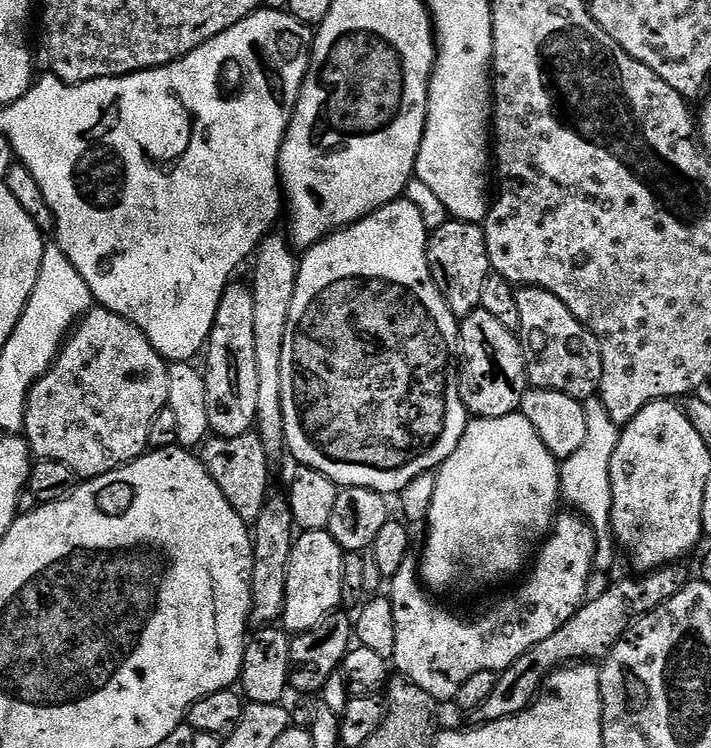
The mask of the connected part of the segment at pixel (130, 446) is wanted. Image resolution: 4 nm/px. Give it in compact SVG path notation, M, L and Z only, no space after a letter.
M93 307L91 312L80 317L74 331L65 339L60 355L56 357L52 367L28 392L28 401L24 407L23 439L26 441L33 457L62 462L66 466L70 466L70 470L74 470L74 474L81 481L93 480L102 474L110 474L114 470L118 470L123 464L137 460L139 456L149 451L150 422L154 422L154 418L158 418L160 411L168 407L167 384L168 364L156 353L154 346L150 346L146 334L142 334L142 330L138 330L138 326L134 326L126 318L122 318L105 308Z

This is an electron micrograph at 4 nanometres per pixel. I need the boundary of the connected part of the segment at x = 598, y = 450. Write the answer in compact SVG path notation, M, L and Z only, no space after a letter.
M599 395L591 396L583 401L586 414L586 438L576 453L570 454L560 464L560 490L565 501L576 504L575 511L587 520L596 534L595 567L608 572L616 564L617 543L612 530L612 478L610 462L614 458L614 450L618 450L618 442L622 431L621 425L610 418L606 406L600 401Z

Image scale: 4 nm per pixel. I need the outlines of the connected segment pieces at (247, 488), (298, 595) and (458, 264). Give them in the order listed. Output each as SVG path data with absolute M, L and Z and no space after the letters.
M251 431L232 439L209 437L204 440L198 455L207 472L214 478L214 482L218 483L222 494L226 495L230 506L234 507L235 513L242 518L244 524L254 525L263 512L270 494L268 491L270 461L259 433Z
M300 532L293 539L286 570L285 606L282 627L289 634L314 630L318 622L333 615L342 604L343 558L345 552L327 532Z
M449 218L428 238L428 265L430 274L457 318L469 316L480 307L482 286L486 286L492 272L492 263L486 250L486 234L480 224Z

